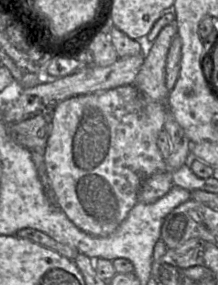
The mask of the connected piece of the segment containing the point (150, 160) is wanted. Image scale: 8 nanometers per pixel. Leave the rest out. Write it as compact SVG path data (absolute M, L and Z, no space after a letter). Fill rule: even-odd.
M134 85L74 96L56 106L42 158L54 201L80 230L96 237L112 234L138 203L138 192L145 180L168 170L157 145L166 113L166 102L151 100Z

